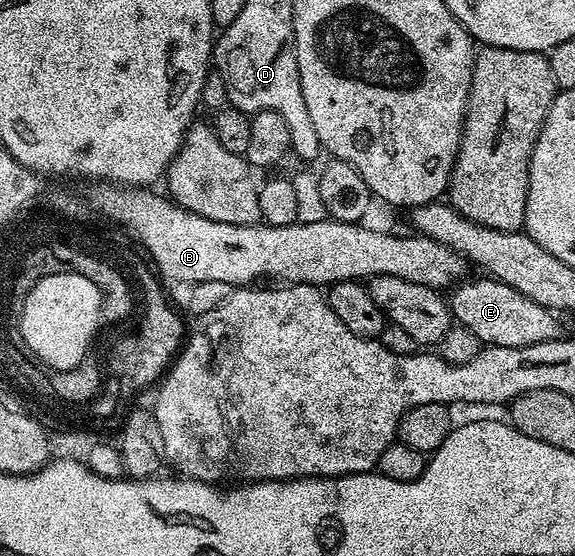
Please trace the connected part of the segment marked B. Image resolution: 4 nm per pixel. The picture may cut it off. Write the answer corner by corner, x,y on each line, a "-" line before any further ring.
141,188
132,194
106,190
99,198
101,206
118,218
119,227
127,226
138,237
139,244
158,265
157,273
174,282
219,281
241,288
259,280
277,280
282,284
302,282
305,286
326,288
332,282
369,280
375,274
387,274
442,292
467,277
467,260
431,238
401,238
385,229
369,230
366,224
333,220
299,220
291,226
220,224
191,214
152,191

